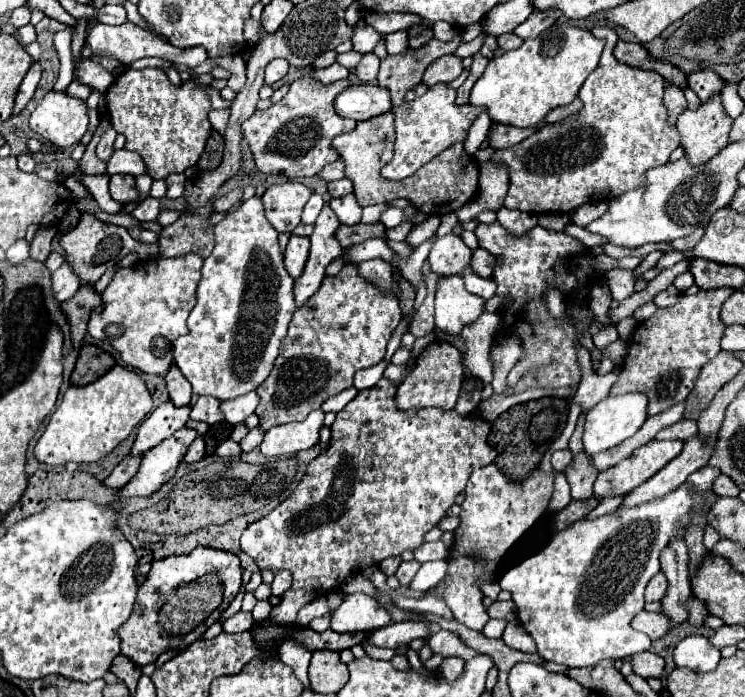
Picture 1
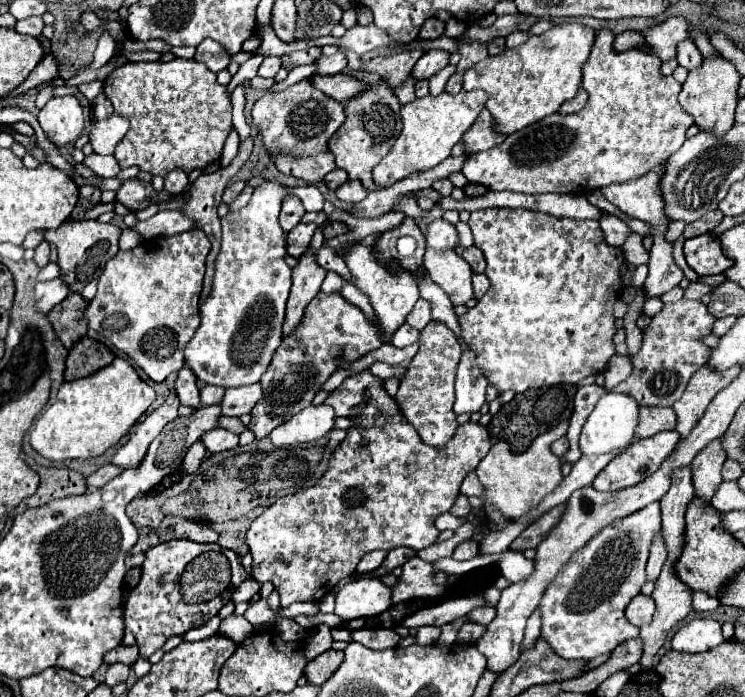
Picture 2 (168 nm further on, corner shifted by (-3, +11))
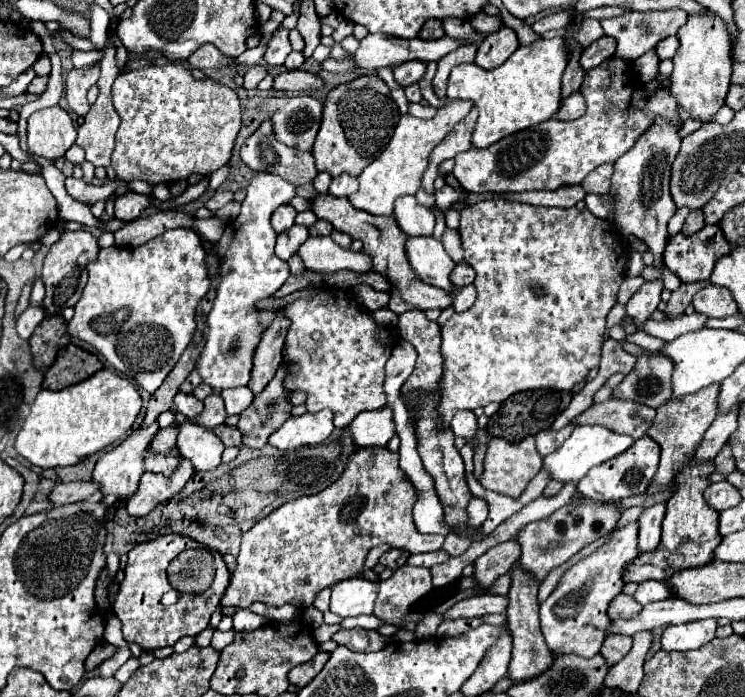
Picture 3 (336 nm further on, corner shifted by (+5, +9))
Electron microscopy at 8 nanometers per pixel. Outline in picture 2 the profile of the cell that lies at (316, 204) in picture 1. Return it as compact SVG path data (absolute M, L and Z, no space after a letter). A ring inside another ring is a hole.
M264 181L253 191L244 209L240 209L238 213L228 213L222 219L222 249L216 257L214 287L210 297L202 305L202 323L196 331L196 337L184 349L186 365L204 383L220 387L240 387L260 381L260 377L270 365L274 351L282 343L282 317L292 285L292 269L286 263L286 233L282 231L279 223L282 199L287 194L296 195L304 203L307 212L321 211L325 203L323 195L315 185L289 187L274 181Z

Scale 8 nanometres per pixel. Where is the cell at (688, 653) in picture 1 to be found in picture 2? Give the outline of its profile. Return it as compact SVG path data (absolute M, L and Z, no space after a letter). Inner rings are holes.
M694 619L680 627L672 637L674 651L708 651L724 641L720 623L714 619Z

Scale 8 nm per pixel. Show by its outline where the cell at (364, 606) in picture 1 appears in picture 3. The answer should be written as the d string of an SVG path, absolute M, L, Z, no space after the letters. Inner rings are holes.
M364 577L344 579L332 587L330 611L340 617L370 615L376 595L378 595L378 583L372 583Z

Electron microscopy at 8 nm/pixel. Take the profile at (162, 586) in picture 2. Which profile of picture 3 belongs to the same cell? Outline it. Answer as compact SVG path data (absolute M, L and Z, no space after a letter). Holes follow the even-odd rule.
M162 535L158 539L138 543L128 553L128 565L124 569L124 579L120 583L120 593L112 605L114 613L122 621L124 639L128 643L138 643L144 651L156 651L166 645L174 645L184 635L198 635L202 629L208 627L210 615L218 607L228 583L230 571L220 553L216 553L216 579L214 585L204 591L202 595L184 595L170 587L166 579L166 567L174 555L186 551L186 547L194 547L194 541L182 535ZM210 595L220 597L216 603L210 601Z

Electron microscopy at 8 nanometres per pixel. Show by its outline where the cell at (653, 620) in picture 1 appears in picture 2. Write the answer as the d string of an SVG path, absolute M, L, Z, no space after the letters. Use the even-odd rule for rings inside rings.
M640 593L640 595L636 595L636 597L628 603L628 607L626 607L624 613L626 613L626 619L628 619L632 625L640 627L640 625L646 625L646 623L650 621L650 617L654 615L654 609L656 609L654 599Z

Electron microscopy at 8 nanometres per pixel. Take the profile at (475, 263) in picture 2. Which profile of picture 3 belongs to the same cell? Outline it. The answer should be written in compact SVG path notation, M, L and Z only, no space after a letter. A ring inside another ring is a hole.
M464 261L458 263L456 269L454 269L452 275L450 275L450 279L452 279L452 283L454 283L456 287L464 287L464 285L474 283L474 277L476 277L474 269L472 269L468 263L464 263Z

